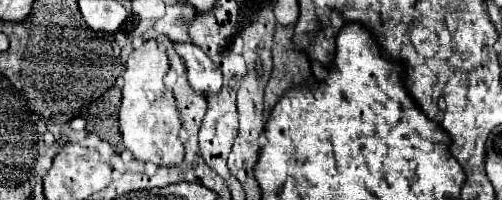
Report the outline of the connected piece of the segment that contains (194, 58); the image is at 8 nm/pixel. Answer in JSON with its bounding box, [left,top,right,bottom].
[176,44,222,96]

